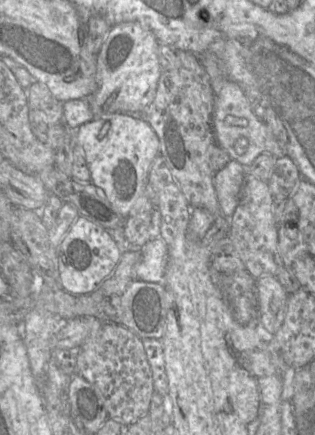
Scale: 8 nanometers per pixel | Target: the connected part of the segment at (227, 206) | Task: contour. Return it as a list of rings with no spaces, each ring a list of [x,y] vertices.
[[[235,160],[215,173],[214,187],[222,215],[233,215],[239,201],[247,169]]]

